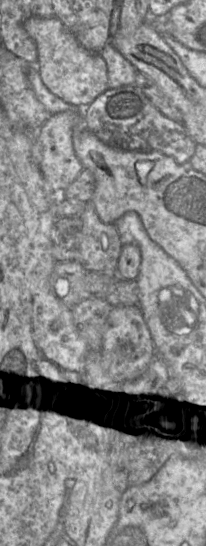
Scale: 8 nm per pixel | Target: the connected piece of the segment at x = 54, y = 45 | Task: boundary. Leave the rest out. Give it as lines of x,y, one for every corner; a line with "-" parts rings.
30,17
23,28
37,46
36,68
45,87
67,104
84,108
109,90
107,66
99,53
84,49
74,35
55,17

